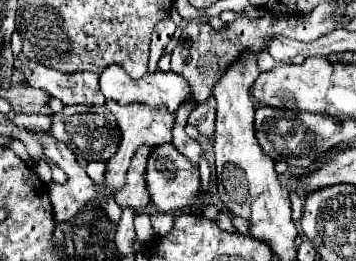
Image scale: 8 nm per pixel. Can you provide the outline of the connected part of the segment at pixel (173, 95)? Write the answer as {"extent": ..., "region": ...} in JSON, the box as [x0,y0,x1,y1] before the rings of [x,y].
{"extent":[100,64,192,112],"region":[[[110,64],[108,68],[104,68],[104,72],[100,74],[100,90],[106,98],[110,100],[116,100],[118,104],[130,104],[130,102],[144,102],[152,108],[158,108],[158,106],[166,106],[170,112],[176,112],[178,106],[184,102],[184,100],[190,100],[192,94],[190,94],[190,88],[188,88],[188,82],[176,74],[176,72],[162,72],[162,70],[154,70],[154,72],[148,72],[144,74],[142,78],[138,80],[132,80],[120,66],[116,64]]]}

